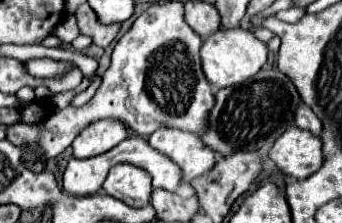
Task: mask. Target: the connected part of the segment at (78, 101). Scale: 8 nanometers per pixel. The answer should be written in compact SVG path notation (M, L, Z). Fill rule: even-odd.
M97 73L93 79L93 82L89 85L89 87L82 93L77 94L71 101L71 106L73 107L81 107L85 105L87 102L95 94L96 90L101 84L101 76Z

